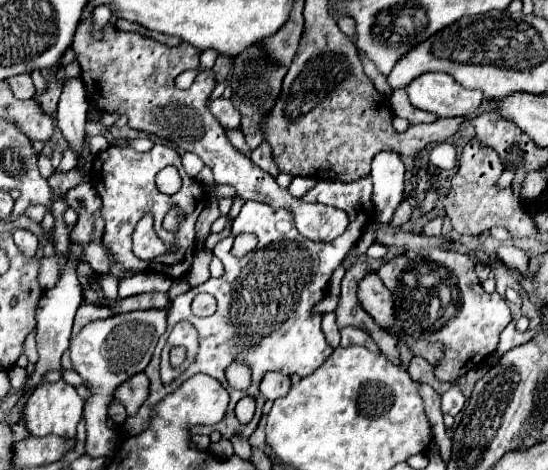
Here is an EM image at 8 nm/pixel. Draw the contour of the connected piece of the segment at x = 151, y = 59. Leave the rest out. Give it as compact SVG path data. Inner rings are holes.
M86 17L74 37L72 49L80 63L80 79L86 87L88 101L102 113L128 115L128 125L136 131L148 135L158 135L172 141L176 147L196 153L212 171L218 185L230 185L242 199L254 199L278 207L288 207L294 213L296 229L312 241L332 241L340 237L348 227L348 215L342 209L328 207L322 203L302 203L294 199L288 189L278 187L274 177L254 165L246 155L242 155L226 137L222 125L214 119L208 109L210 95L214 91L214 71L200 71L196 81L188 91L178 91L174 87L174 77L186 69L198 69L200 51L188 43L178 47L162 45L154 39L142 37L140 33L118 31L106 23L102 39L92 41L94 19Z

